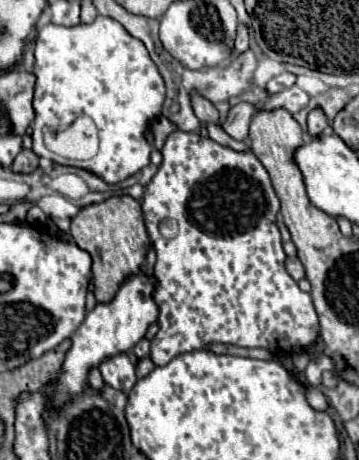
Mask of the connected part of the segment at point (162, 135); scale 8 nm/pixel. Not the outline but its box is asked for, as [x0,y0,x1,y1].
[152,116,178,150]

